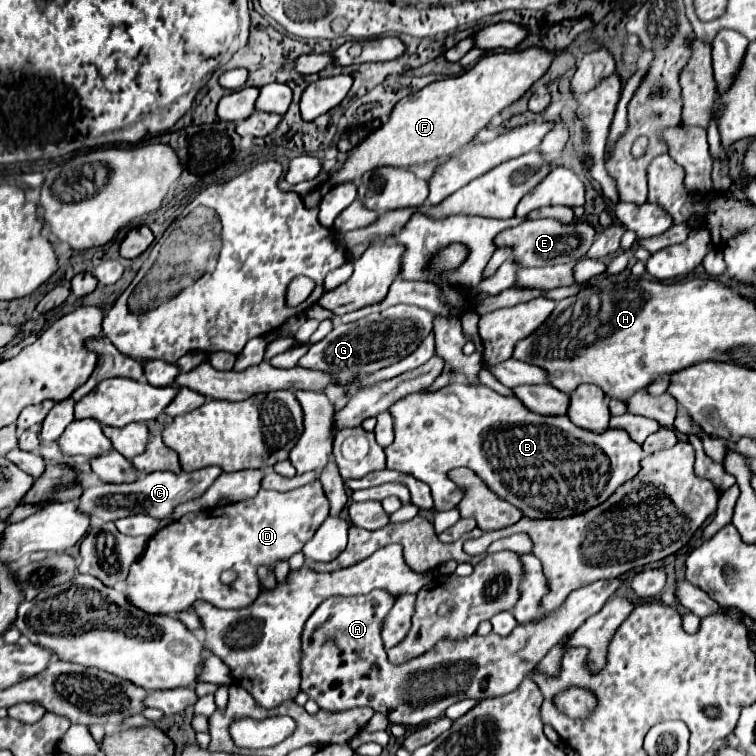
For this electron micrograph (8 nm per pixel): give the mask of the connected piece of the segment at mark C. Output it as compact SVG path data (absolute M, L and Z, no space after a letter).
M204 467L198 471L174 475L172 471L154 471L148 475L140 475L132 483L102 483L96 487L84 489L84 493L78 499L78 509L82 513L88 513L90 517L102 519L102 521L116 521L120 517L128 517L132 513L146 513L154 519L166 519L174 513L174 509L186 501L198 499L204 495L204 491L222 475L220 467Z

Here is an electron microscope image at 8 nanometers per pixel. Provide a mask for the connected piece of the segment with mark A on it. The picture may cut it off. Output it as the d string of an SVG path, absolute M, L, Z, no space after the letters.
M624 577L596 581L568 595L564 605L540 623L518 625L508 637L490 633L488 637L472 635L464 643L438 643L428 651L430 655L420 655L420 659L412 659L412 663L404 663L402 667L388 663L380 639L380 623L392 609L394 597L380 589L358 597L336 595L320 603L304 625L300 689L322 709L344 711L366 705L384 713L390 723L404 727L430 723L442 717L450 705L466 697L484 699L514 691L552 645L576 631L584 619L596 615L624 583Z

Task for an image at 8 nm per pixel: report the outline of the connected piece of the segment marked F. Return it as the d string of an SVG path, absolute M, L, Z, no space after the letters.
M544 47L488 53L470 71L430 83L414 95L400 99L400 103L396 103L392 109L390 121L368 135L354 151L350 151L344 167L332 173L324 189L344 181L358 181L366 171L382 165L410 167L442 155L458 153L468 141L472 141L478 129L488 125L488 121L502 109L518 101L548 71L554 55L554 51Z

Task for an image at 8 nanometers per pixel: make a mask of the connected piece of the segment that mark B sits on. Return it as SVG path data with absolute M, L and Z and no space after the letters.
M452 381L446 387L438 389L438 391L416 391L416 393L410 393L402 399L398 399L390 409L388 413L394 417L394 441L384 449L386 451L386 467L388 469L394 469L394 471L400 471L400 473L410 473L412 477L424 481L430 485L432 489L432 497L434 497L434 509L436 511L448 511L452 507L456 507L456 503L462 499L462 491L448 479L448 471L454 469L454 467L468 467L472 471L476 471L482 481L498 495L502 497L504 501L512 503L514 507L518 507L526 517L532 517L532 519L544 519L544 517L568 517L568 515L576 515L576 513L582 513L582 511L588 511L592 507L596 507L598 503L604 503L614 491L618 485L622 485L624 481L632 479L638 471L640 471L640 459L642 459L642 447L628 435L628 431L622 431L622 429L612 429L608 427L604 433L594 433L594 431L586 431L582 427L576 427L566 415L538 415L534 411L530 411L528 407L524 407L524 403L520 403L516 397L504 397L484 385L470 385L470 383L463 383L461 381Z

